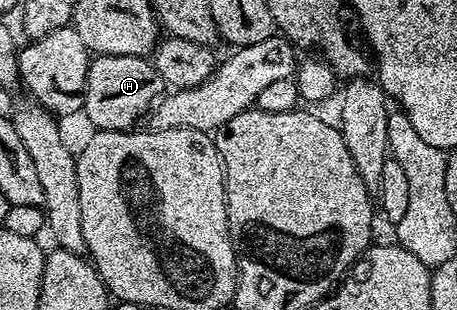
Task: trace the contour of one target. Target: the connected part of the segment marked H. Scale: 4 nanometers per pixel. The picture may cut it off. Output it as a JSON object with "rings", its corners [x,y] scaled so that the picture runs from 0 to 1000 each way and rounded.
{"rings":[[[217,177],[195,210],[182,371],[195,381],[197,403],[212,423],[278,423],[298,413],[300,381],[309,368],[315,374],[346,329],[352,290],[357,271],[348,235],[324,187],[306,177]]]}

